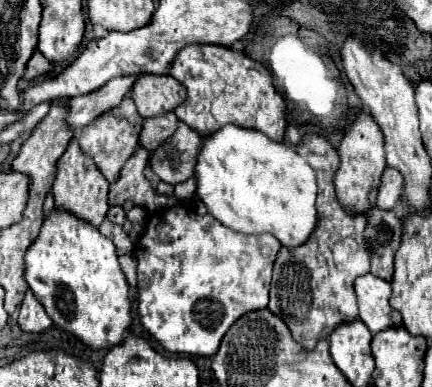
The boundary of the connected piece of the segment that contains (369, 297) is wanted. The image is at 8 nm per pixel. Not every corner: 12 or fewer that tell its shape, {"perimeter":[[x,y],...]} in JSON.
{"perimeter":[[355,281],[359,319],[371,333],[401,325],[389,281]]}

